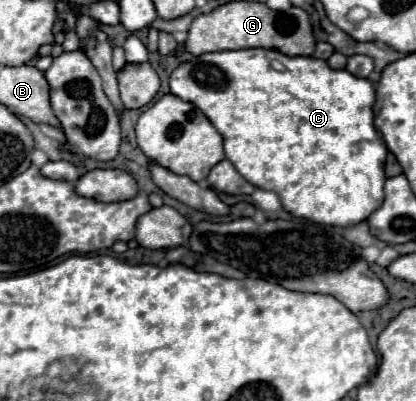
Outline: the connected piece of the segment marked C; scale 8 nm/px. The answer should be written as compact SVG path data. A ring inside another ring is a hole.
M247 48L213 52L179 64L169 76L171 94L201 108L225 140L225 158L253 186L275 192L295 218L317 224L353 226L371 216L383 202L385 156L383 136L373 124L375 88L345 70L333 70L313 56L285 56L277 50Z

